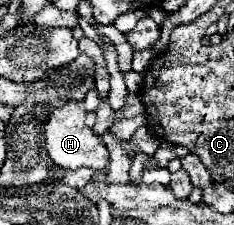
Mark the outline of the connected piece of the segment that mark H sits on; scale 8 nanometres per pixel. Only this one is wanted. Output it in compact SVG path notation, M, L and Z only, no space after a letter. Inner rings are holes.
M67 101L61 107L51 109L49 119L45 121L45 147L51 157L51 161L65 169L79 169L79 167L91 167L97 171L103 171L109 163L109 151L105 149L105 143L83 123L85 119L85 105L83 101Z

